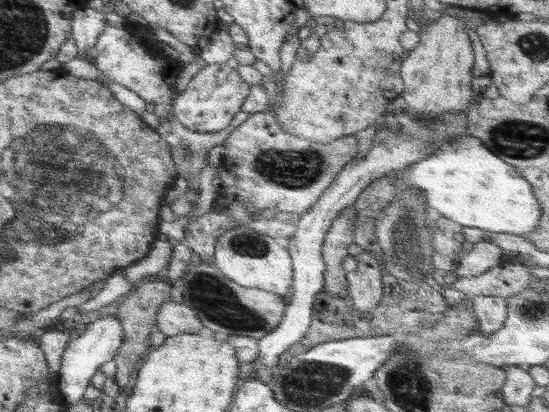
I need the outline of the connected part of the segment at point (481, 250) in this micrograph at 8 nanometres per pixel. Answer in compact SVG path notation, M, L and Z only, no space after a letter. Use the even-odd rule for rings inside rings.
M482 239L473 243L472 250L468 251L459 261L455 270L458 277L470 277L482 274L501 262L502 250L492 241Z

